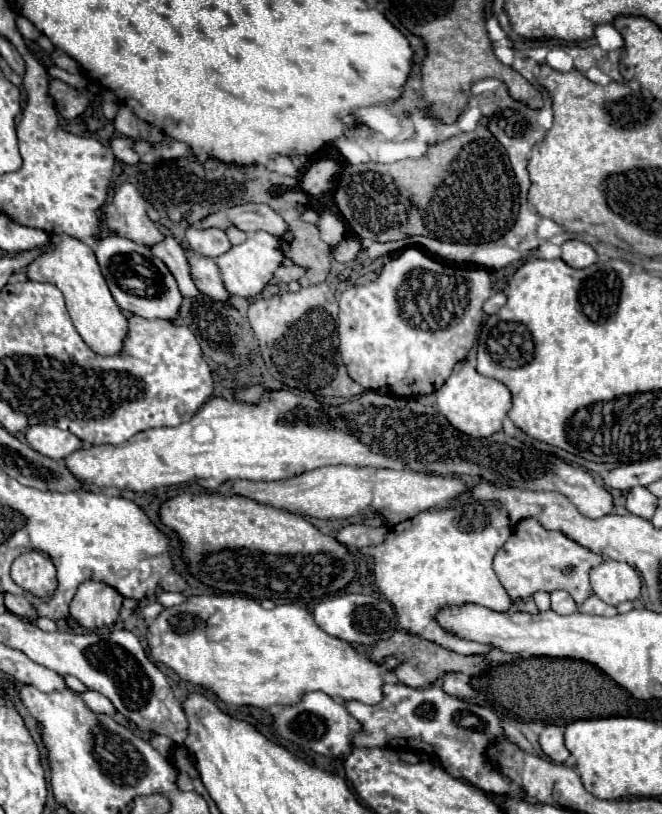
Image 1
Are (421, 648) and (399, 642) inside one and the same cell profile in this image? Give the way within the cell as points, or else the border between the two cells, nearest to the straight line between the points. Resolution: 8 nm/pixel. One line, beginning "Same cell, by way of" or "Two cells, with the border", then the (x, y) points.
Same cell, by way of (408, 648)

